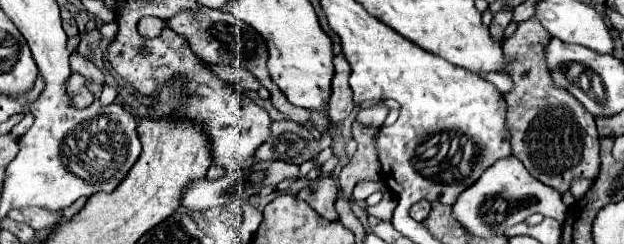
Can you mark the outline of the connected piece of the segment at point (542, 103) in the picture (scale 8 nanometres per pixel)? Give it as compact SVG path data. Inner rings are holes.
M529 18L529 20L521 22L517 32L505 42L507 56L515 58L509 64L509 76L513 78L515 88L513 88L513 92L505 94L505 100L509 106L507 122L511 128L513 156L523 162L523 166L529 170L531 176L535 176L543 184L547 184L563 194L569 190L569 184L575 176L587 176L593 180L599 174L599 164L601 164L601 160L599 160L599 134L595 128L595 118L583 108L583 104L551 80L551 72L549 72L547 60L545 60L549 40L551 40L551 34L545 28L541 28L539 20Z

